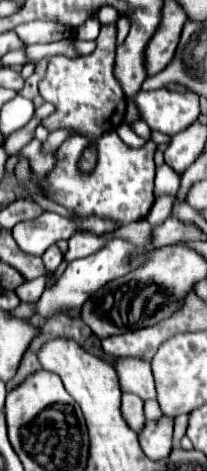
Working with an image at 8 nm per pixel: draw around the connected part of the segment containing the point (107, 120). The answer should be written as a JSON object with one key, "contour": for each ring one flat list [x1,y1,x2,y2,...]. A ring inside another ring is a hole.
{"contour":[[102,27,98,39,98,47,92,55,68,59,56,55,48,61,46,77,40,81,40,95,44,101,56,105,56,113,44,119,46,127,60,129,70,127,76,129,80,135,90,139,100,137,108,129,116,129,125,119,127,99,122,91,122,85,114,77,114,63,116,63,116,27]]}

